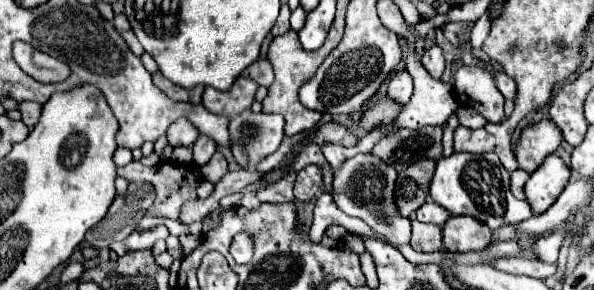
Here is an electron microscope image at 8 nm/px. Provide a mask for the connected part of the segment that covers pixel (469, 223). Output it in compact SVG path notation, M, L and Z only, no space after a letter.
M449 217L443 225L443 245L449 251L481 251L491 243L491 229L473 217Z

